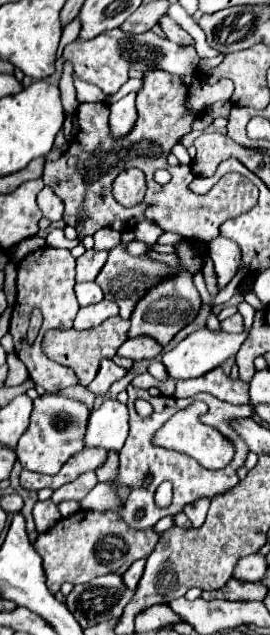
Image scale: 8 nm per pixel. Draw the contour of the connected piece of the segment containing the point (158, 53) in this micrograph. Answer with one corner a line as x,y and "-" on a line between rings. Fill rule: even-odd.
111,29
107,33
101,33
95,39
89,41
73,41
65,47
63,59
69,59
73,63
73,70
83,81
97,85
106,95
119,91
119,87
127,81
129,69
147,71
147,69
163,69
167,73
185,77
189,73
195,73
199,55
195,47
177,45
167,41
165,37
155,35
153,31
135,35
135,33
123,33
121,29

